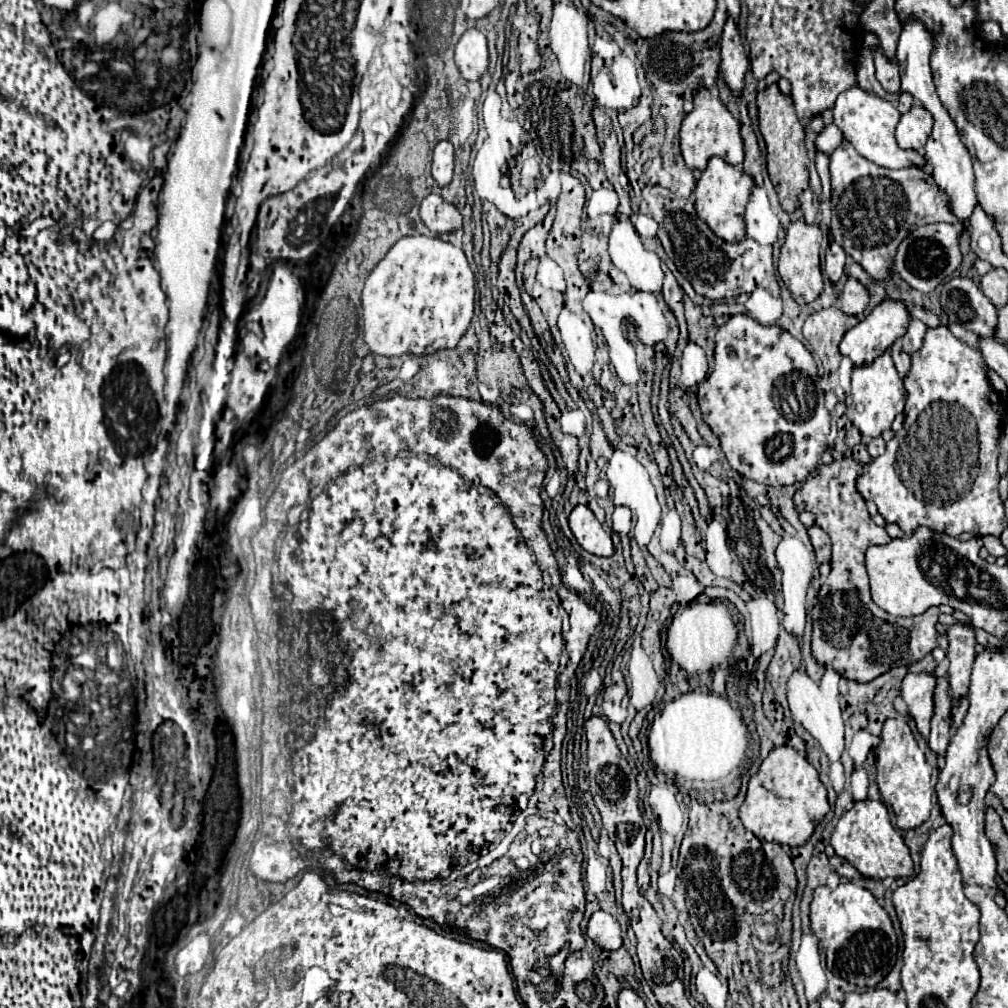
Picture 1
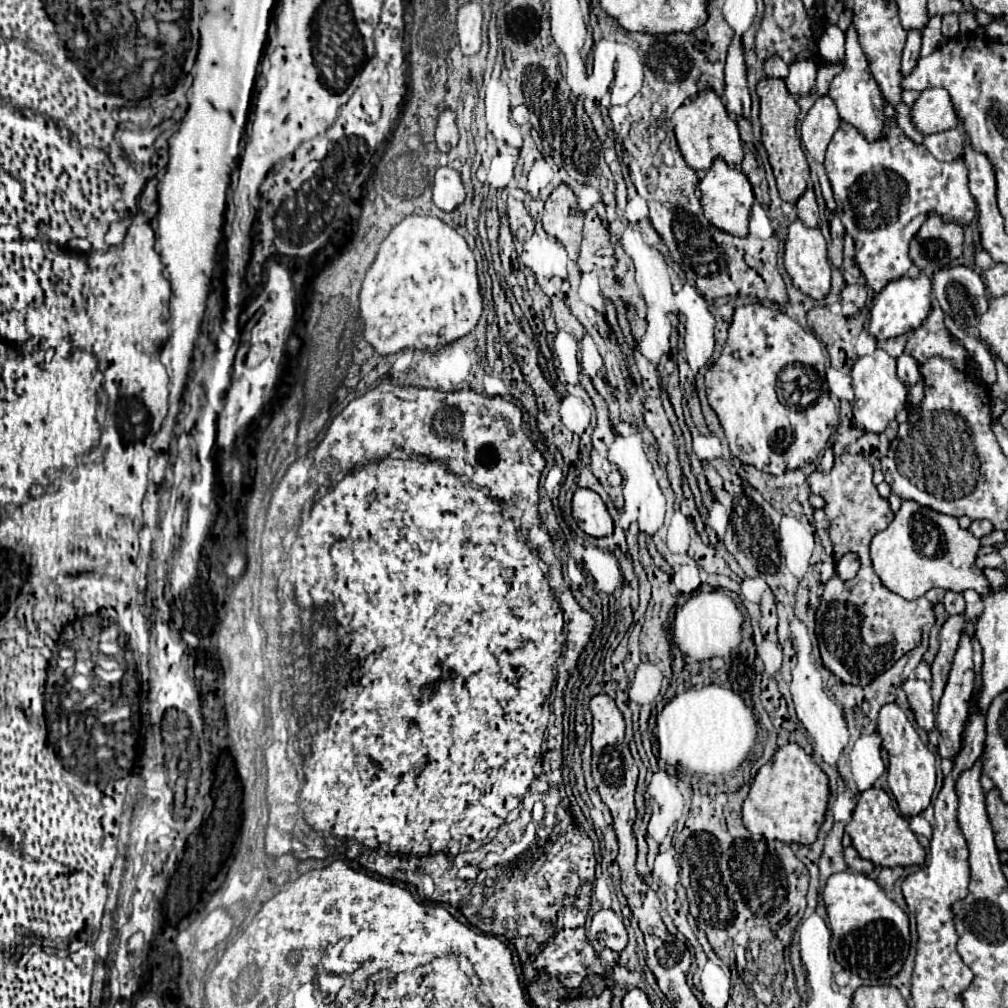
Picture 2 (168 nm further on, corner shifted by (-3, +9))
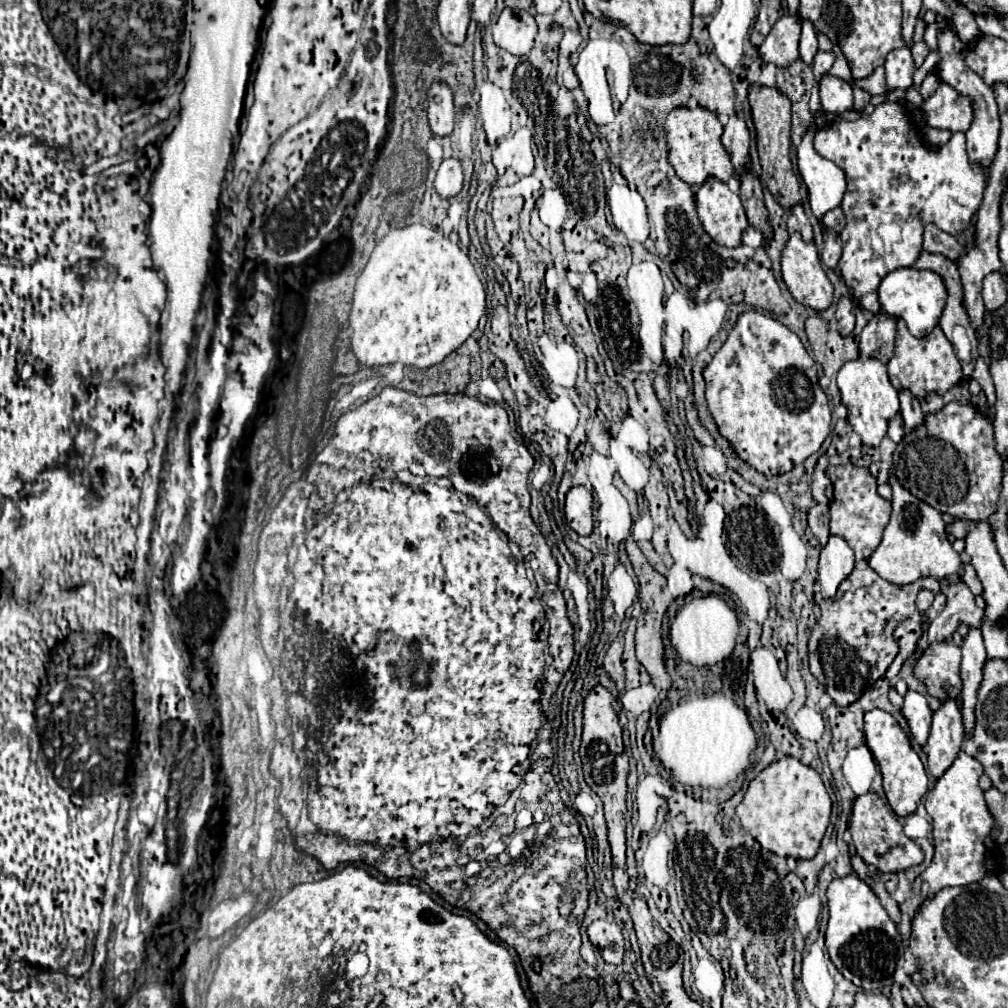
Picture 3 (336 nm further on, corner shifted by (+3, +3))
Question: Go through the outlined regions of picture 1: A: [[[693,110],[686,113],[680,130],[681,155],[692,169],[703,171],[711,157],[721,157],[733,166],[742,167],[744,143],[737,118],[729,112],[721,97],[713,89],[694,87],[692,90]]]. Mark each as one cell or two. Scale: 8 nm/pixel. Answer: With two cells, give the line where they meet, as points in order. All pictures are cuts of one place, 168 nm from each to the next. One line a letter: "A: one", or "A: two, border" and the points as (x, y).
A: one

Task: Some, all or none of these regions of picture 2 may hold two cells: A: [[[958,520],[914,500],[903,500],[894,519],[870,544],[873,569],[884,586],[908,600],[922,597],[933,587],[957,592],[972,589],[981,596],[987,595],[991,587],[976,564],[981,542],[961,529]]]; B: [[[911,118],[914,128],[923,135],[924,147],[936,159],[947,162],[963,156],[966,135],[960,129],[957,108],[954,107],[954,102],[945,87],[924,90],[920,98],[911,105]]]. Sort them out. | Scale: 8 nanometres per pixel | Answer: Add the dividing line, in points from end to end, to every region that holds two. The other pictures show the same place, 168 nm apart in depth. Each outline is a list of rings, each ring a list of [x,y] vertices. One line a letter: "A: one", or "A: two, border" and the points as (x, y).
A: one
B: two, border (959, 128), (939, 130), (923, 136)

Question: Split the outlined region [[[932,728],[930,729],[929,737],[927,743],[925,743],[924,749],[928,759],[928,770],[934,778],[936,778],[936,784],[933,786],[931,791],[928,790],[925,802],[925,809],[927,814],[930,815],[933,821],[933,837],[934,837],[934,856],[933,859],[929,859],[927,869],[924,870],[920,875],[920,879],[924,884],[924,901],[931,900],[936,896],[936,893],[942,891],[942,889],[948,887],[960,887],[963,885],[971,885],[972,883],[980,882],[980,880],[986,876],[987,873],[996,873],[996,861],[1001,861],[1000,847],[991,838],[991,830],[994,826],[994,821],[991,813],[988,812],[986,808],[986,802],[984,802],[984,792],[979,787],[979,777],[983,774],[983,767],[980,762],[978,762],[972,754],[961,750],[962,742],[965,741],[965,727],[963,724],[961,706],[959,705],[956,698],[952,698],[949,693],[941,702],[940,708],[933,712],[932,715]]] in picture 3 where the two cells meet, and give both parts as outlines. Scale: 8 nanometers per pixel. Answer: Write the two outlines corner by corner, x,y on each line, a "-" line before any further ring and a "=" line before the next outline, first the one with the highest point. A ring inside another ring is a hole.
949,693
933,712
930,729
924,749
928,759
928,770
934,778
939,778
952,765
965,741
961,706
=
960,750
931,791
928,790
925,809
933,821
934,856
920,875
924,884
924,901
948,887
960,887
980,882
987,873
996,873
996,861
1001,861
1000,847
991,838
994,821
979,787
983,767
972,754

